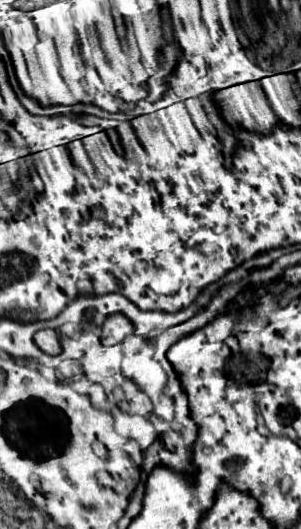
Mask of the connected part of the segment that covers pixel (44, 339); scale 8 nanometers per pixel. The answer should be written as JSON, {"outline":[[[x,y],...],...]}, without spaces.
{"outline":[[[39,330],[33,340],[39,346],[39,350],[43,350],[45,354],[49,354],[49,356],[61,354],[61,344],[59,344],[57,330]]]}

